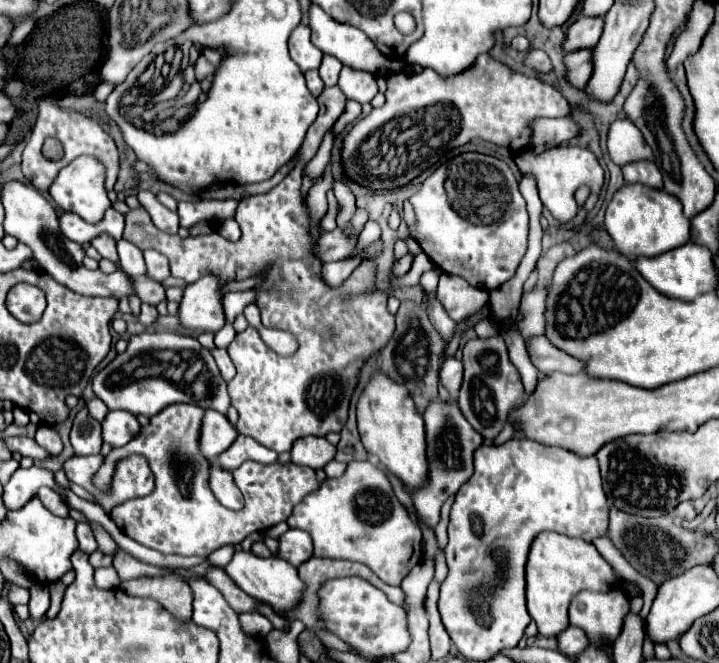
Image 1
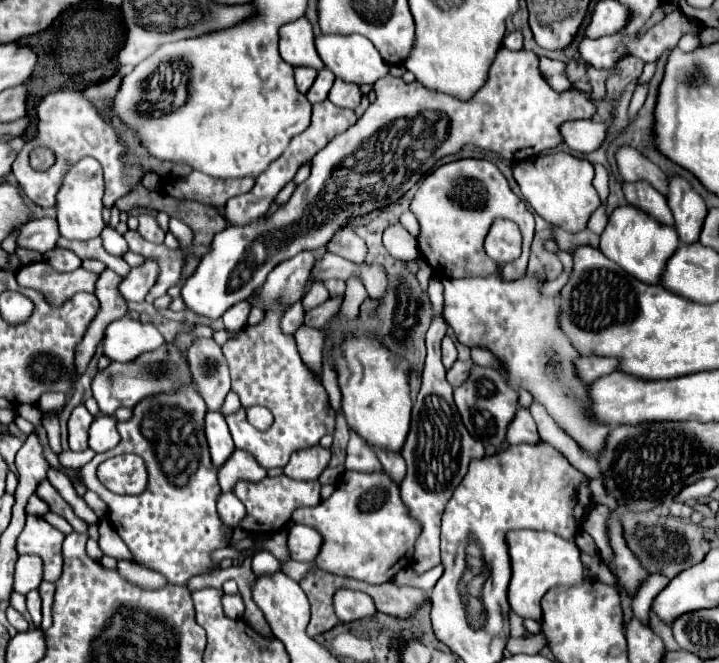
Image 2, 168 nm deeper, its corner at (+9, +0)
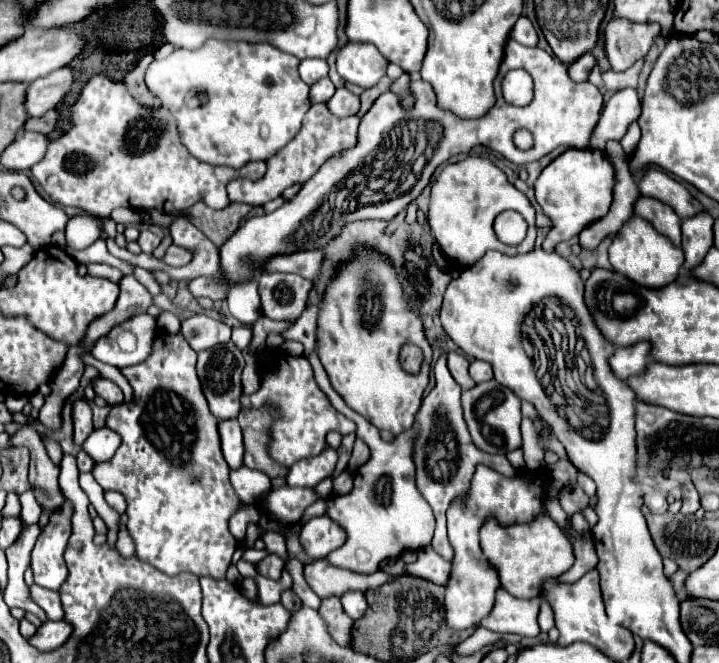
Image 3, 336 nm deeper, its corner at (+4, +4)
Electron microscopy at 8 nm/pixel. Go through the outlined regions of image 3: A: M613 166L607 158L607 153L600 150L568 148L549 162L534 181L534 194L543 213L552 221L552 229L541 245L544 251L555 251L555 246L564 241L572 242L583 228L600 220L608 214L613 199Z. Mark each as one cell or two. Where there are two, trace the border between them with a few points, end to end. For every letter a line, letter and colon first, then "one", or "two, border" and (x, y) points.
A: one

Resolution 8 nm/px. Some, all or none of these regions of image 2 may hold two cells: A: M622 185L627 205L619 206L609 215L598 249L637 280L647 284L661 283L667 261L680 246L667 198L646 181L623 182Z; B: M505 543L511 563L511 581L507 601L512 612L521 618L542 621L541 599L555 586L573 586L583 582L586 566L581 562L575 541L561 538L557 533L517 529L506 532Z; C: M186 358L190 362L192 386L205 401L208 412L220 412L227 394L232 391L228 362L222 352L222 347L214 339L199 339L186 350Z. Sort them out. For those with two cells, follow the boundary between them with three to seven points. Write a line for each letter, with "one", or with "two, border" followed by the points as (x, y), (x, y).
A: two, border (627, 205), (634, 205), (662, 224), (673, 227)
B: one
C: one

